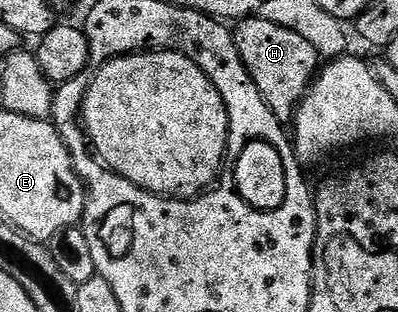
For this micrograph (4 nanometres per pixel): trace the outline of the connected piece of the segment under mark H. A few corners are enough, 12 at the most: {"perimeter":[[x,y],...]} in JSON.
{"perimeter":[[240,19],[233,39],[251,80],[292,123],[319,55],[271,20]]}

